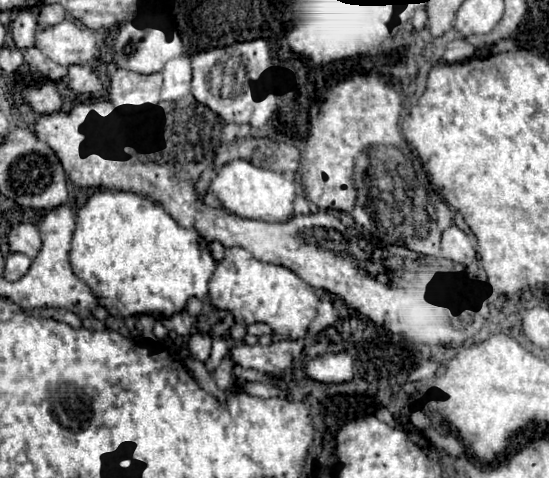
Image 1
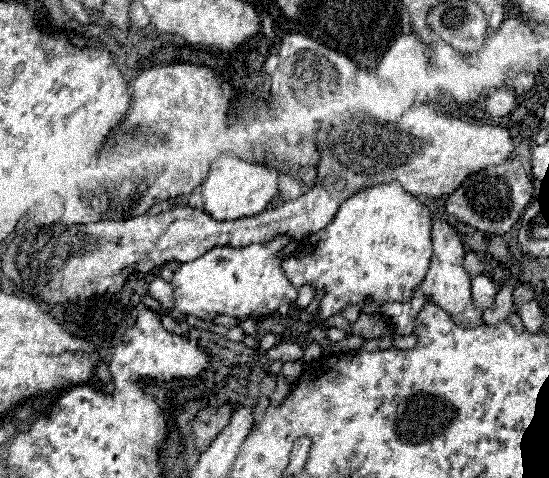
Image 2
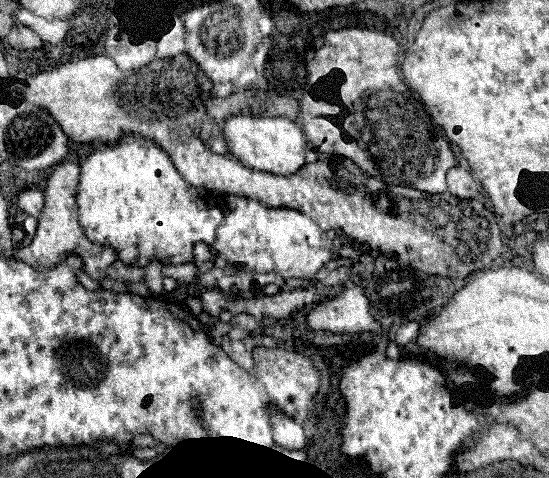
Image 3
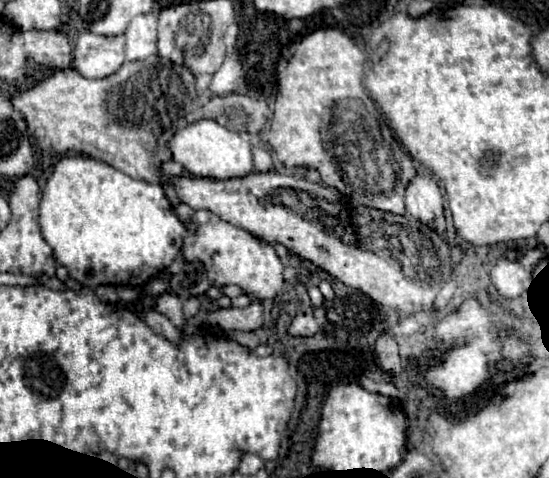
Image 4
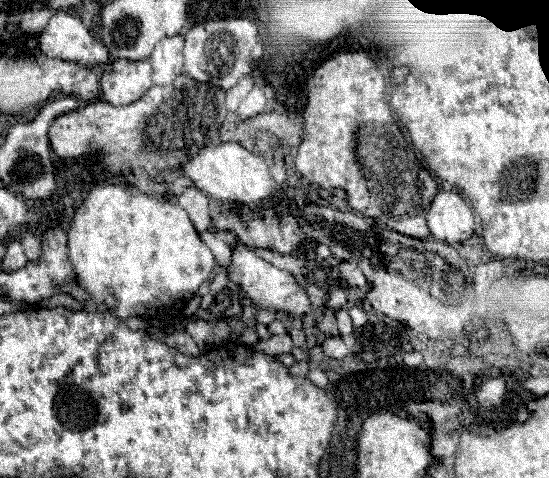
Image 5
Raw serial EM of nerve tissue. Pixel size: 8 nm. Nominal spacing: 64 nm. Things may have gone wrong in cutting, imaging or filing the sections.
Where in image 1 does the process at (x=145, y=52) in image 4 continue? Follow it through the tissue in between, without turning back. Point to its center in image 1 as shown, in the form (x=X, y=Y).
(x=177, y=77)

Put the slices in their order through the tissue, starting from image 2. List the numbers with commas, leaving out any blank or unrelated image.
2, 3, 1, 4, 5

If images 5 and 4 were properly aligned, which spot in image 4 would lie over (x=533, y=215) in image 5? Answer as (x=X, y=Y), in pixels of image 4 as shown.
(x=506, y=196)

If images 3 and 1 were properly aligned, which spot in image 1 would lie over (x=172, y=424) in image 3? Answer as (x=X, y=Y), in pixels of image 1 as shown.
(x=152, y=469)

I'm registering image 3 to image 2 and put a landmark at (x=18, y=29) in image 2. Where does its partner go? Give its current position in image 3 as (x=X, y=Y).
(x=520, y=9)

